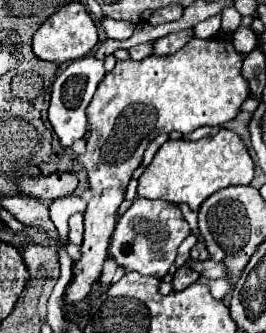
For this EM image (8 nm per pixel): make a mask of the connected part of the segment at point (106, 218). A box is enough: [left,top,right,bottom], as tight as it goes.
[65,37,249,315]

